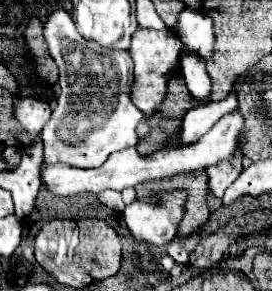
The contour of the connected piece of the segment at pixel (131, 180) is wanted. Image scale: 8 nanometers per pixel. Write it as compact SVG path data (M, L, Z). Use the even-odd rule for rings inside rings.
M233 111L225 117L221 117L209 133L205 133L199 141L185 145L185 147L175 147L175 149L163 149L155 151L153 155L137 155L135 147L117 151L109 155L105 165L97 169L77 169L69 165L43 165L41 167L41 181L61 197L69 195L79 195L79 193L101 193L103 189L117 189L123 191L125 187L135 187L137 183L147 183L147 181L161 181L161 179L173 179L177 175L193 175L197 171L203 171L219 161L229 161L237 153L237 135L243 127L243 117Z

